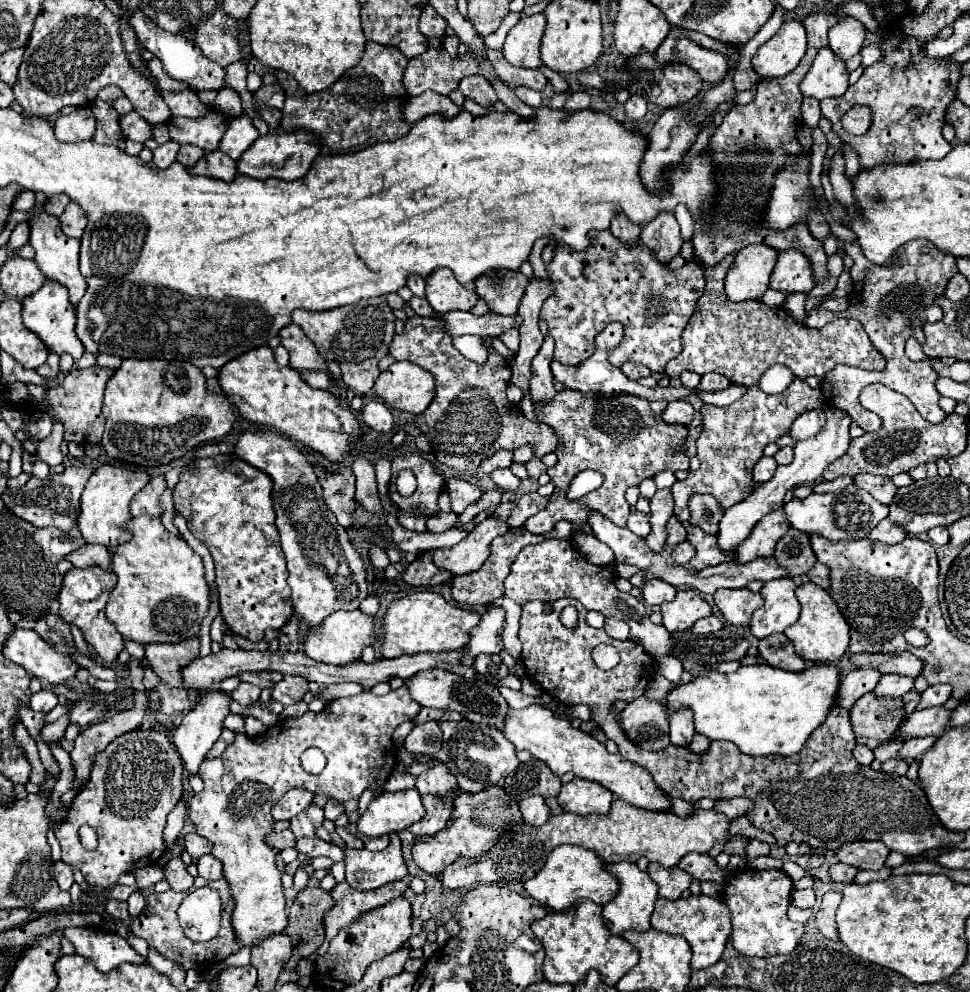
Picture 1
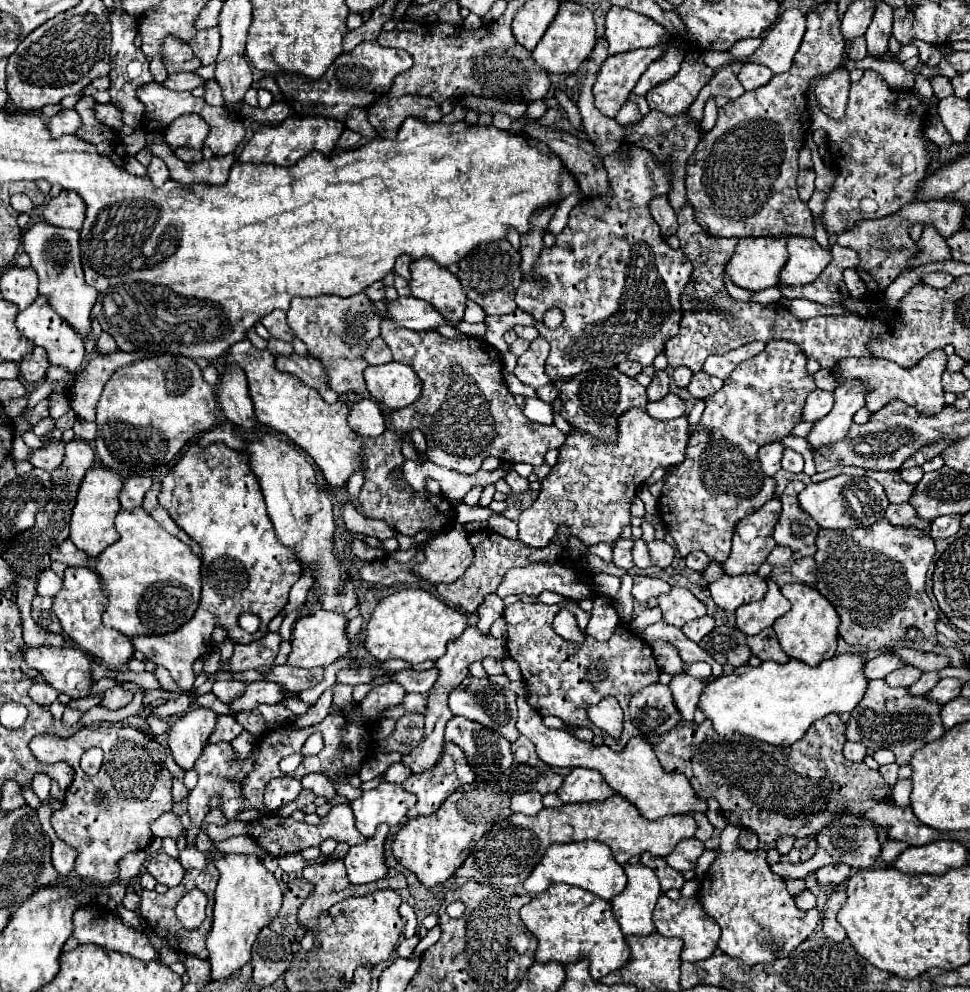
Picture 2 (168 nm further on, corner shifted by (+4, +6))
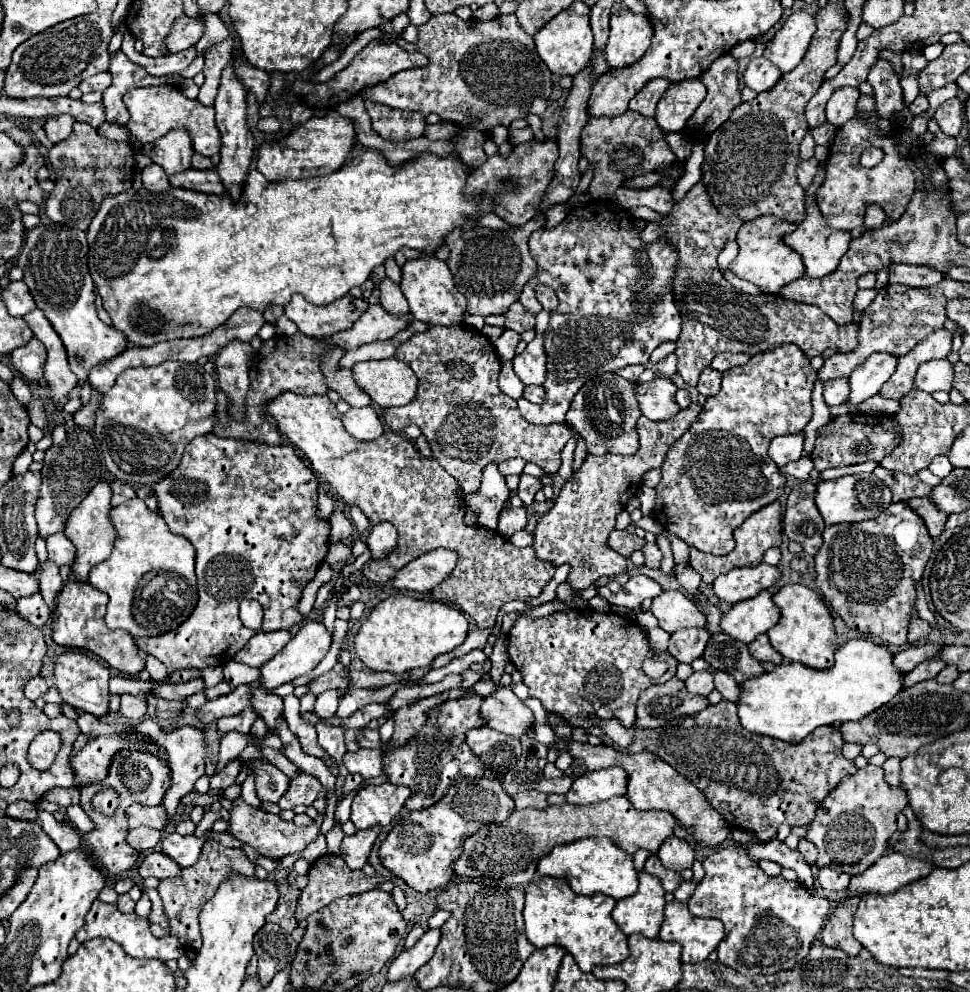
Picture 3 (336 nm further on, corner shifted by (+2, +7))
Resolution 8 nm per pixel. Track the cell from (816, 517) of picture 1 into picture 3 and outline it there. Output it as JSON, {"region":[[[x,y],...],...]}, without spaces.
{"region":[[[860,473],[860,475],[846,475],[834,481],[820,481],[816,493],[816,505],[826,521],[826,525],[834,523],[858,523],[866,519],[874,519],[892,503],[890,489],[874,475],[874,473]]]}

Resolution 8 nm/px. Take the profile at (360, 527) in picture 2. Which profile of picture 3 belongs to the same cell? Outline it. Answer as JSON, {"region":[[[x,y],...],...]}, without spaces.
{"region":[[[390,523],[374,525],[370,529],[368,539],[366,539],[366,545],[372,553],[372,559],[376,559],[376,561],[390,555],[396,549],[396,543],[398,543],[398,533]]]}

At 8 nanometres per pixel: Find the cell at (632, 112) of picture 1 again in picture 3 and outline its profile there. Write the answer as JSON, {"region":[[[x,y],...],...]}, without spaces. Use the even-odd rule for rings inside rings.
{"region":[[[626,111],[618,117],[590,117],[580,135],[580,151],[594,167],[594,179],[590,183],[590,195],[594,199],[610,197],[620,187],[624,179],[632,179],[638,175],[646,175],[668,167],[676,161],[676,155],[670,151],[662,131],[658,129],[654,119],[646,119],[640,113]],[[624,169],[624,175],[622,175]]]}

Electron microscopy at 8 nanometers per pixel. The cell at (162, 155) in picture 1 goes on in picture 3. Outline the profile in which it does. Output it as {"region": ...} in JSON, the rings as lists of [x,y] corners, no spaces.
{"region":[[[150,165],[142,171],[142,183],[144,183],[144,189],[150,193],[164,193],[170,189],[168,175],[158,165]]]}

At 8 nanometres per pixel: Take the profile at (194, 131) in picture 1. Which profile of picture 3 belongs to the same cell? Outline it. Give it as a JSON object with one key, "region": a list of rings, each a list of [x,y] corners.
{"region":[[[174,129],[168,135],[164,135],[162,139],[144,145],[142,153],[148,155],[152,159],[152,163],[160,165],[166,171],[166,175],[174,175],[174,173],[180,173],[190,167],[194,149],[192,149],[188,131]]]}

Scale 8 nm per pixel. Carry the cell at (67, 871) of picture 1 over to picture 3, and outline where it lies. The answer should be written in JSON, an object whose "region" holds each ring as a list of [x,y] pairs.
{"region":[[[38,809],[38,819],[42,829],[48,833],[48,837],[58,845],[62,853],[68,853],[72,849],[82,847],[82,835],[68,823],[60,823],[52,813]]]}

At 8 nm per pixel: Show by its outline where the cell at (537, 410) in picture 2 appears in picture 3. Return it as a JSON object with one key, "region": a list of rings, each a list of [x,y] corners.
{"region":[[[586,203],[568,211],[566,219],[548,229],[536,229],[530,235],[530,253],[532,259],[538,263],[538,273],[524,285],[520,303],[530,313],[540,313],[540,303],[534,295],[534,287],[538,283],[550,285],[558,295],[558,309],[552,311],[550,329],[544,331],[544,351],[546,351],[546,381],[544,393],[546,401],[542,405],[530,405],[524,399],[518,399],[518,409],[528,423],[536,425],[550,425],[550,423],[564,423],[566,411],[570,407],[572,397],[578,389],[592,379],[596,373],[618,371],[628,365],[646,365],[650,353],[664,341],[676,341],[680,333],[680,315],[674,305],[672,297],[672,279],[676,267],[676,249],[668,245],[668,241],[660,239],[646,245],[640,239],[640,233],[634,231],[634,219],[622,211],[620,207],[612,205],[610,209],[598,209],[598,203]]]}

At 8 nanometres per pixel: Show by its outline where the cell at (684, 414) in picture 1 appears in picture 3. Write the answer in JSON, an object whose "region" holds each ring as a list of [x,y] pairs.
{"region":[[[656,377],[650,383],[636,385],[636,401],[644,417],[652,421],[664,421],[674,417],[680,409],[674,401],[676,385],[666,377]]]}

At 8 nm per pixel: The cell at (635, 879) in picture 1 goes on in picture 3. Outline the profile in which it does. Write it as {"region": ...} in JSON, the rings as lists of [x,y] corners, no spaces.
{"region":[[[640,871],[640,887],[632,897],[626,897],[614,907],[614,921],[622,933],[642,933],[648,939],[656,939],[664,919],[664,889],[656,877]]]}

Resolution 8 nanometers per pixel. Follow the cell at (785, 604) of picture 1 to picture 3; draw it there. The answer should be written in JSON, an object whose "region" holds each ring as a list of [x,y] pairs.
{"region":[[[762,591],[754,599],[746,599],[732,605],[722,615],[720,629],[732,639],[738,639],[748,645],[758,635],[772,629],[778,617],[780,617],[780,609],[774,605],[772,595],[768,591]]]}

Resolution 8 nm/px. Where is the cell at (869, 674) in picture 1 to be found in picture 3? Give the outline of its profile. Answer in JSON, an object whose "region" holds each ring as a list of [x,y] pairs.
{"region":[[[928,643],[928,645],[922,645],[922,647],[904,649],[904,651],[900,651],[900,653],[894,655],[894,665],[896,665],[900,671],[908,673],[908,671],[912,671],[918,663],[936,657],[936,655],[942,651],[942,647],[944,647],[944,645],[932,645],[932,643]]]}

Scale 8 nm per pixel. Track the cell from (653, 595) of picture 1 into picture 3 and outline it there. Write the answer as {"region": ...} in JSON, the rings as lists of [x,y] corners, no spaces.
{"region":[[[646,575],[630,577],[620,587],[618,593],[610,593],[606,587],[600,587],[600,597],[608,599],[612,605],[620,605],[620,607],[628,607],[628,609],[636,609],[642,605],[644,599],[654,599],[660,593],[662,593],[662,587]]]}

